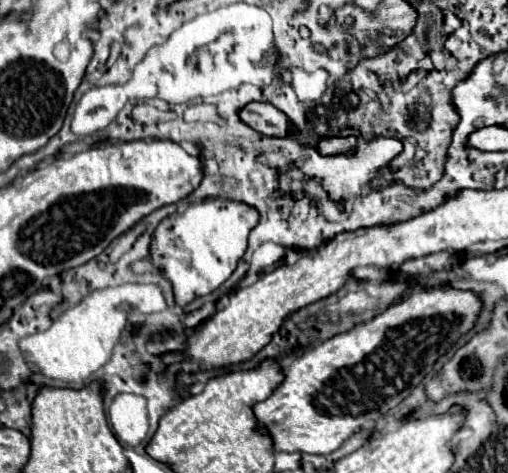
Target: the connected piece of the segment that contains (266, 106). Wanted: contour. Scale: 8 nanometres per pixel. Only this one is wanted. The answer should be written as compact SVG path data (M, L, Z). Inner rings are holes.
M247 103L239 111L239 119L267 137L289 137L297 133L291 119L271 103Z

